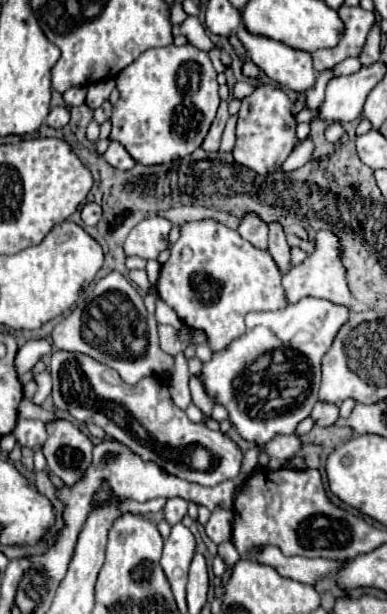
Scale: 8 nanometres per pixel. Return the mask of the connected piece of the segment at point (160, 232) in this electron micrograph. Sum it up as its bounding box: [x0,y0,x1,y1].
[124,217,172,259]

